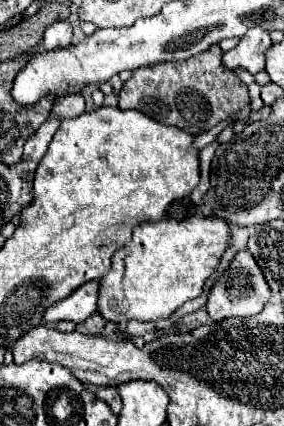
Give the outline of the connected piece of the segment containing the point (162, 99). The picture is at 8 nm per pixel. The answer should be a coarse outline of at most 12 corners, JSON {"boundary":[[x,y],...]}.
{"boundary":[[215,44],[139,68],[119,108],[193,136],[251,116]]}

